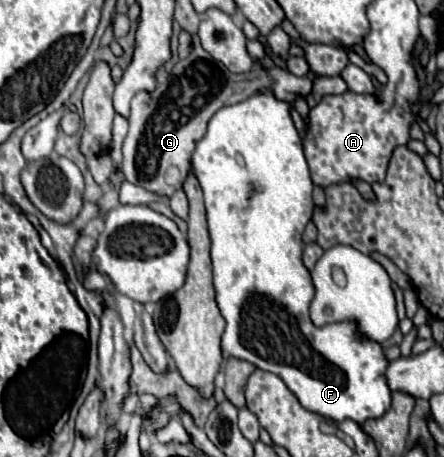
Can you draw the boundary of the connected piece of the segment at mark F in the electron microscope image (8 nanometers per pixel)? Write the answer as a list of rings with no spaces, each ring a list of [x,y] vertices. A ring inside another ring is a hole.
[[[255,94],[235,106],[225,106],[221,110],[217,110],[213,114],[213,118],[207,124],[207,132],[203,134],[203,138],[199,138],[195,142],[195,152],[191,156],[191,172],[195,174],[195,178],[201,184],[203,196],[205,196],[205,208],[207,208],[207,222],[209,222],[209,234],[211,234],[211,260],[213,260],[213,286],[215,286],[215,300],[219,306],[219,312],[225,320],[225,334],[223,334],[223,354],[227,356],[235,356],[241,360],[247,360],[251,364],[255,364],[261,370],[273,372],[277,374],[285,386],[295,394],[295,398],[299,400],[299,404],[309,410],[315,412],[323,418],[335,420],[335,422],[343,422],[343,420],[355,420],[357,424],[363,424],[369,418],[381,418],[389,408],[391,408],[391,390],[385,378],[385,370],[389,366],[389,360],[383,352],[383,346],[379,342],[373,342],[369,338],[359,336],[359,326],[355,320],[347,320],[347,322],[337,322],[337,324],[325,324],[325,326],[315,326],[309,318],[309,304],[315,296],[315,288],[311,282],[311,274],[309,270],[303,266],[301,262],[301,252],[303,252],[303,240],[301,234],[307,226],[307,222],[313,216],[313,198],[311,198],[311,190],[313,190],[313,182],[309,176],[309,166],[303,154],[303,144],[301,138],[295,130],[295,124],[291,120],[289,114],[289,104],[287,102],[279,102],[273,94]]]

